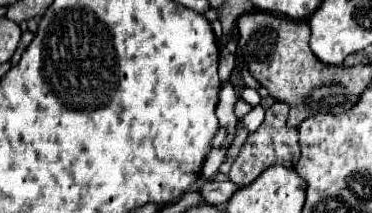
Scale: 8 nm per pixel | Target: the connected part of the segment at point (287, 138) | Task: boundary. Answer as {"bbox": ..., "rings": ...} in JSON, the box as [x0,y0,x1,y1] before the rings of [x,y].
{"bbox":[229,103,299,185],"rings":[[[275,103],[265,111],[265,121],[259,125],[259,129],[255,133],[251,133],[245,139],[237,159],[231,165],[229,179],[233,183],[247,185],[247,183],[255,181],[271,165],[283,165],[287,169],[293,169],[297,165],[297,161],[299,161],[299,137],[297,137],[297,129],[285,125],[287,115],[289,115],[289,105],[285,105],[285,103]]]}

